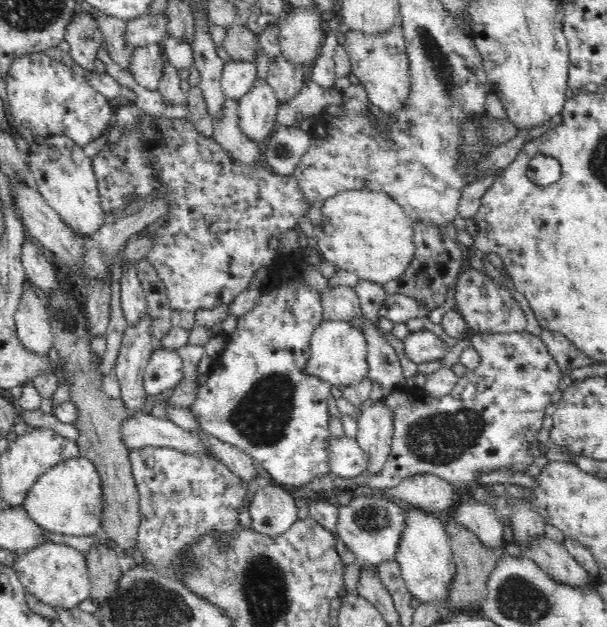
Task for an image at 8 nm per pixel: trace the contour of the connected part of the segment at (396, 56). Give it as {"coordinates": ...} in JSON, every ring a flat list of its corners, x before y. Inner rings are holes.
{"coordinates":[[398,19,398,28,386,35,360,35,348,31,343,47,351,60,351,72,360,79,362,86,370,95,370,100,381,111,394,111,407,99,410,92,410,75,407,74,407,56,400,31,401,19]]}

